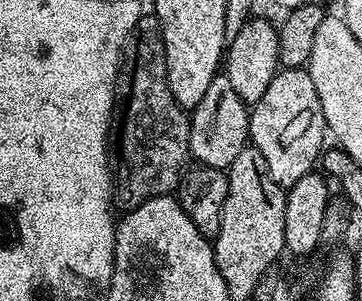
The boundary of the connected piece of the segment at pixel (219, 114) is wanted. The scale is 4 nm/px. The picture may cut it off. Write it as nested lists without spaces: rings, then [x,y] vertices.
[[[218,75],[206,90],[202,103],[198,103],[198,107],[190,113],[188,151],[191,160],[206,167],[228,170],[234,159],[238,159],[240,152],[249,144],[249,112],[249,106],[240,98],[238,91],[234,91],[227,75]]]

